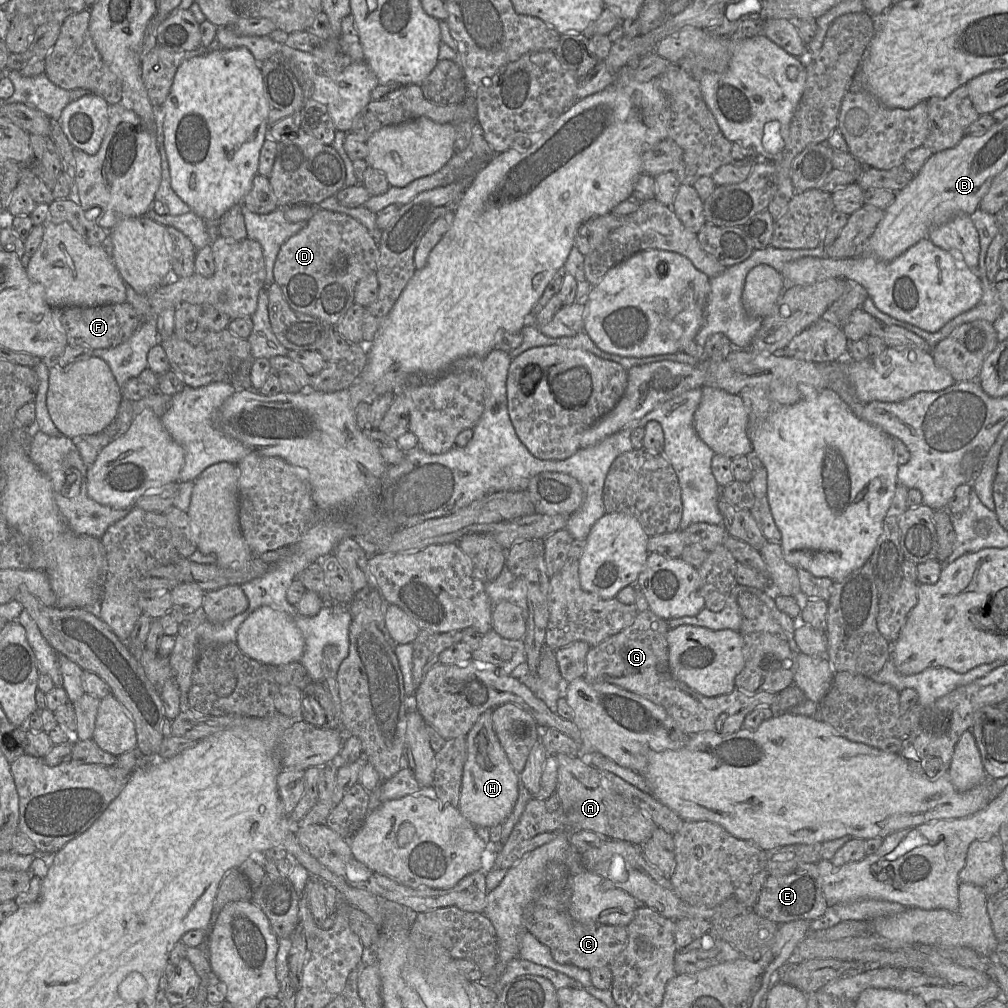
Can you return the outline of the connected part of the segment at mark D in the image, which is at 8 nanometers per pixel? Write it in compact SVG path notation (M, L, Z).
M316 208L316 212L312 218L307 221L306 226L301 231L290 237L281 246L274 265L274 280L281 288L283 296L291 309L315 317L323 322L330 324L331 326L335 326L345 316L348 309L355 303L354 290L356 284L368 274L372 272L376 273L378 258L378 244L375 242L368 229L361 222L344 213Z

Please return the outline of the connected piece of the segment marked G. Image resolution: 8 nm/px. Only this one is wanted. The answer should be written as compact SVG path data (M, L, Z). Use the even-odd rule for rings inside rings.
M649 609L638 612L633 624L621 632L609 637L598 645L590 648L586 656L584 679L589 683L609 683L638 694L651 702L663 707L673 719L678 728L686 734L714 732L718 734L732 734L743 727L745 717L757 708L767 708L776 700L776 694L760 692L746 694L734 689L729 694L716 697L703 696L685 683L675 679L668 666L669 649L667 634L670 630L666 620L657 617Z

